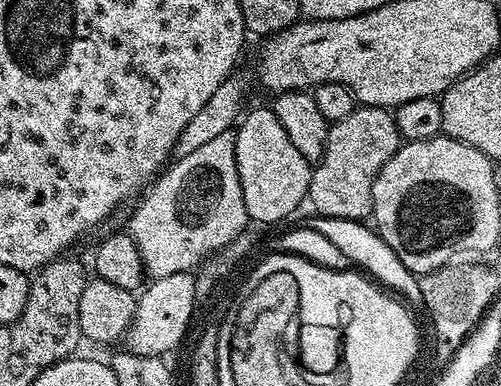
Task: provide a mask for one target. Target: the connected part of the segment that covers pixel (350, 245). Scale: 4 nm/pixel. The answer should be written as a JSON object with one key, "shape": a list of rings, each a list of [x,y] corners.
{"shape":[[[319,214],[310,218],[312,219],[307,220],[306,226],[316,232],[320,232],[320,234],[332,241],[350,260],[351,265],[362,269],[365,273],[370,272],[368,274],[377,283],[380,283],[393,293],[399,292],[396,294],[402,297],[409,305],[414,304],[416,306],[420,304],[422,292],[419,277],[405,266],[394,250],[390,249],[389,244],[381,238],[380,233],[373,227],[369,225],[367,227],[367,223],[363,221],[330,218]]]}

